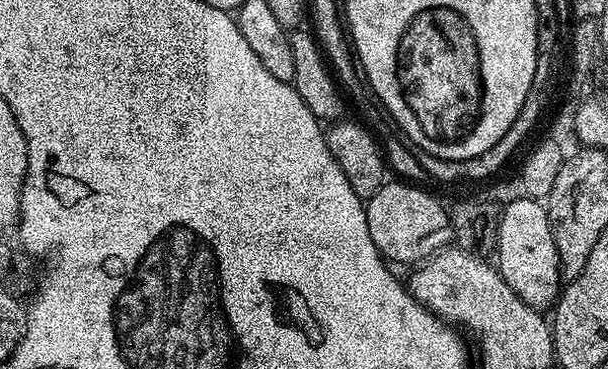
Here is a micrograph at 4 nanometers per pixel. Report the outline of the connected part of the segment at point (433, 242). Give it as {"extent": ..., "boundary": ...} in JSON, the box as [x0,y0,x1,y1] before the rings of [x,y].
{"extent":[365,179,452,266],"boundary":[[[402,179],[387,180],[380,191],[376,191],[376,195],[369,197],[365,206],[368,235],[372,235],[372,243],[376,243],[382,256],[390,263],[399,261],[402,265],[413,266],[447,248],[452,237],[447,232],[448,213],[444,205],[442,209],[441,203],[432,194],[410,184],[414,183]]]}

